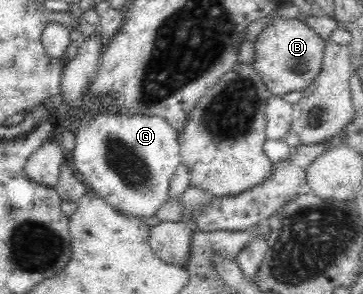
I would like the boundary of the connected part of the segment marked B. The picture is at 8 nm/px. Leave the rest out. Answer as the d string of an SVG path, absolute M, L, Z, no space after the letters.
M275 18L256 37L252 66L262 76L273 96L283 96L291 91L304 91L321 71L326 44L306 22L297 18Z

